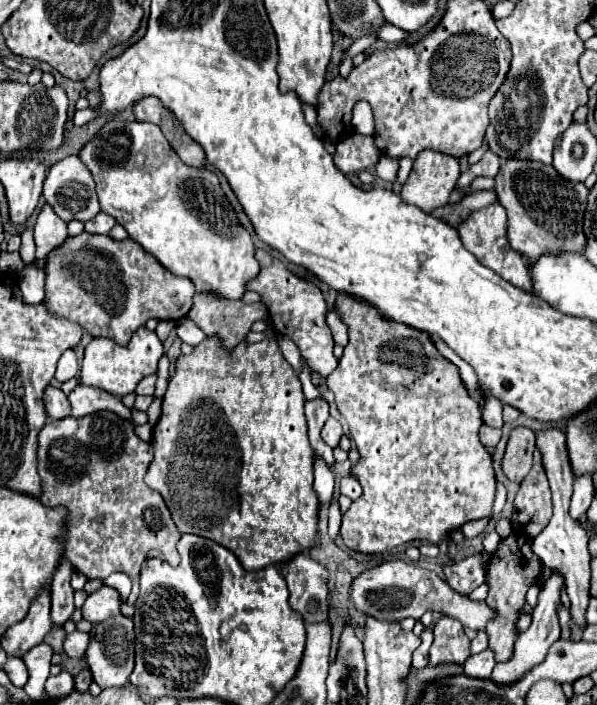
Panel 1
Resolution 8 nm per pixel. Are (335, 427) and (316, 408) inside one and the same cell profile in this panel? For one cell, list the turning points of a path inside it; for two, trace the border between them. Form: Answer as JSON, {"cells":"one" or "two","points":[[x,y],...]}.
{"cells":"two","points":[[331,416],[324,423],[324,426],[321,430],[321,436],[324,440],[324,443],[332,447],[333,450]]}

